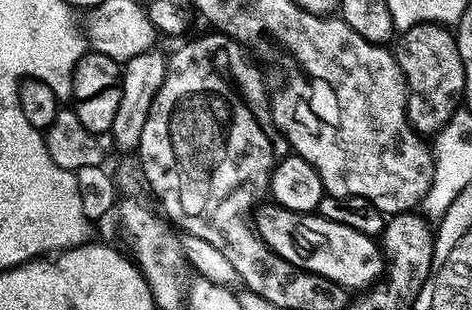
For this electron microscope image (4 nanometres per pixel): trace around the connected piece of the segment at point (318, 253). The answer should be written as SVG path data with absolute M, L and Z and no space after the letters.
M276 204L268 205L255 217L257 233L270 250L292 266L318 274L350 292L364 291L382 277L387 263L376 237L347 228L347 224L335 224L335 220L327 220L319 212L304 214Z

